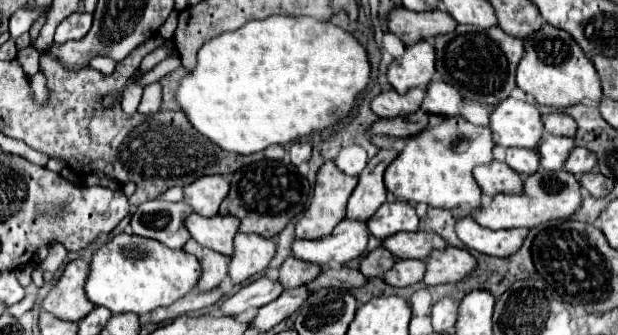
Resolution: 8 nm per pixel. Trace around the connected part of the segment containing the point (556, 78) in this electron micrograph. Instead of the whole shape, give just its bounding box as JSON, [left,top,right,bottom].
[517,22,601,108]

